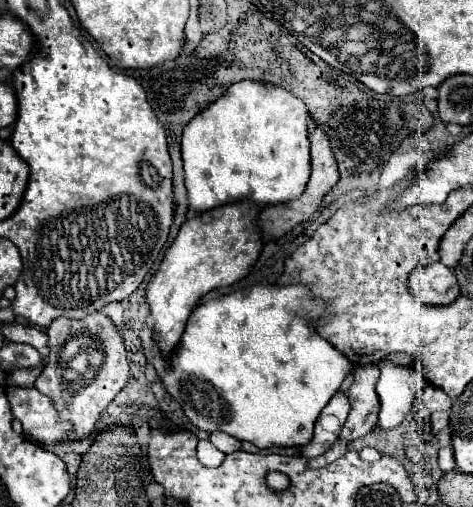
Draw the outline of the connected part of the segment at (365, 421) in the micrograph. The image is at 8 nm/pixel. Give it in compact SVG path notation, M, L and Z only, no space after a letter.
M373 364L371 366L355 366L353 376L355 376L355 382L347 394L349 402L351 402L351 412L343 424L341 434L339 434L341 438L327 452L309 460L309 468L323 468L323 466L331 464L341 454L347 452L349 442L365 436L377 424L377 414L381 408L381 404L377 400L377 392L375 392L375 384L377 384L377 376L379 376L377 366L373 366Z

